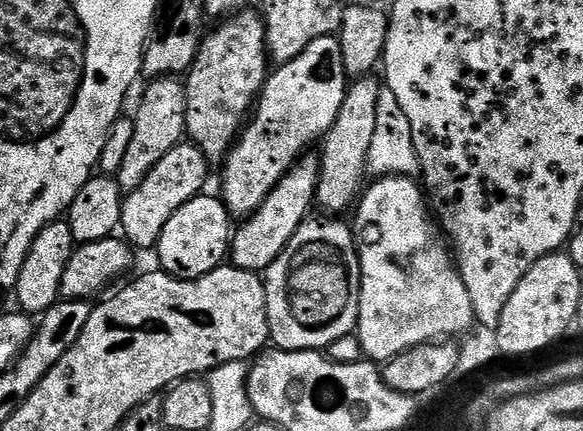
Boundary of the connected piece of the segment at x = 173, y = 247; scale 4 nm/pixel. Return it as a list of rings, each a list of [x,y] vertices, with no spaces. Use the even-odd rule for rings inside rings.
[[[200,194],[185,202],[161,230],[157,245],[158,267],[178,280],[196,280],[220,267],[228,259],[233,235],[232,213],[218,195]]]

